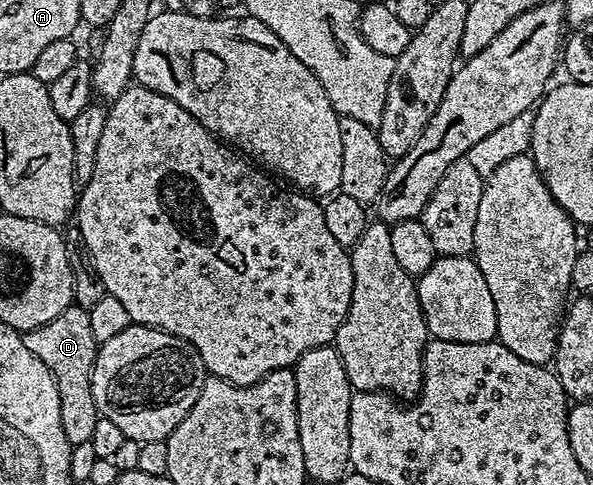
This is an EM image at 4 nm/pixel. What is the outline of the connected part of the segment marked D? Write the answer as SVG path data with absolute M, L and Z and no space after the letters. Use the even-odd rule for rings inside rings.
M71 306L64 309L52 322L36 326L36 330L22 333L24 346L48 366L60 394L60 426L64 426L64 438L70 445L88 442L98 421L96 398L92 398L92 366L98 353L96 338L92 338L92 326L88 323L85 308Z

